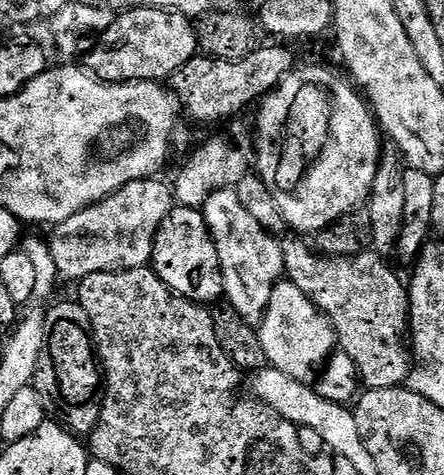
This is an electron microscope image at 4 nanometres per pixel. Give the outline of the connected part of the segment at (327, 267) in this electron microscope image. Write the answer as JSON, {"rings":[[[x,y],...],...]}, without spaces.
{"rings":[[[308,248],[285,251],[284,270],[287,279],[296,283],[317,304],[332,324],[342,352],[353,359],[359,372],[359,379],[368,388],[398,388],[407,381],[410,371],[410,348],[406,337],[410,332],[408,318],[408,289],[405,281],[396,277],[396,272],[388,268],[389,261],[369,250],[357,256],[321,256]]]}

